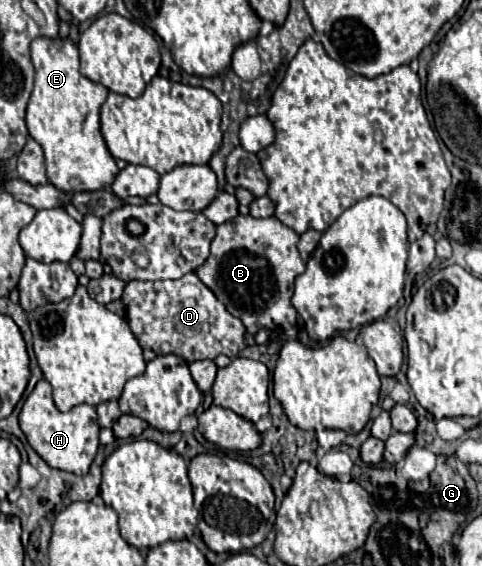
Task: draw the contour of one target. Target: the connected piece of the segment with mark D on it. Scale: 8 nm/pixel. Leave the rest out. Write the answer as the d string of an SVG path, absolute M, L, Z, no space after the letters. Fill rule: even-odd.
M195 273L175 281L129 281L121 301L139 345L153 349L157 355L175 353L189 363L189 359L215 359L221 353L235 359L245 349L245 325L225 311L225 305L201 285ZM185 285L195 285L195 295L185 295Z

